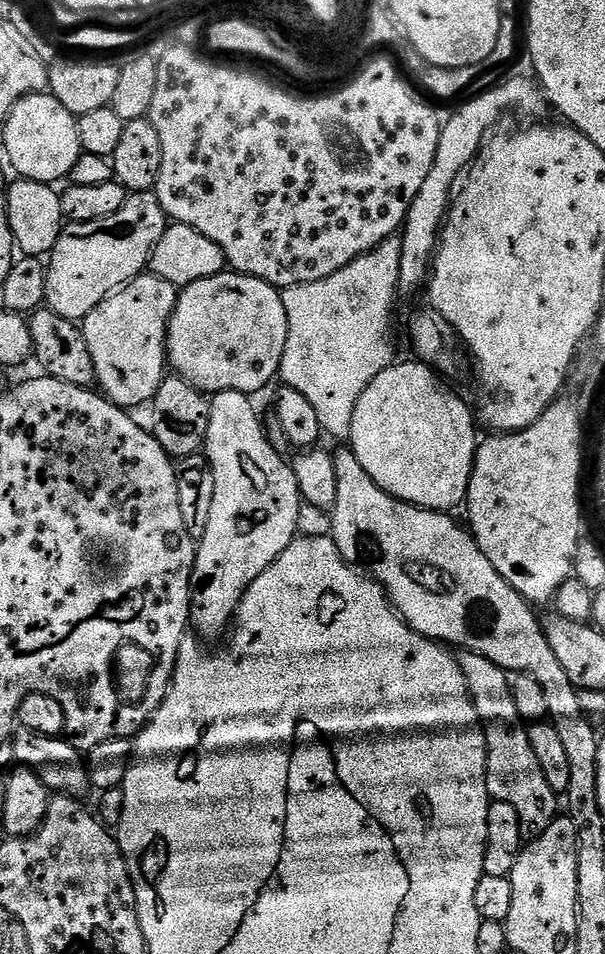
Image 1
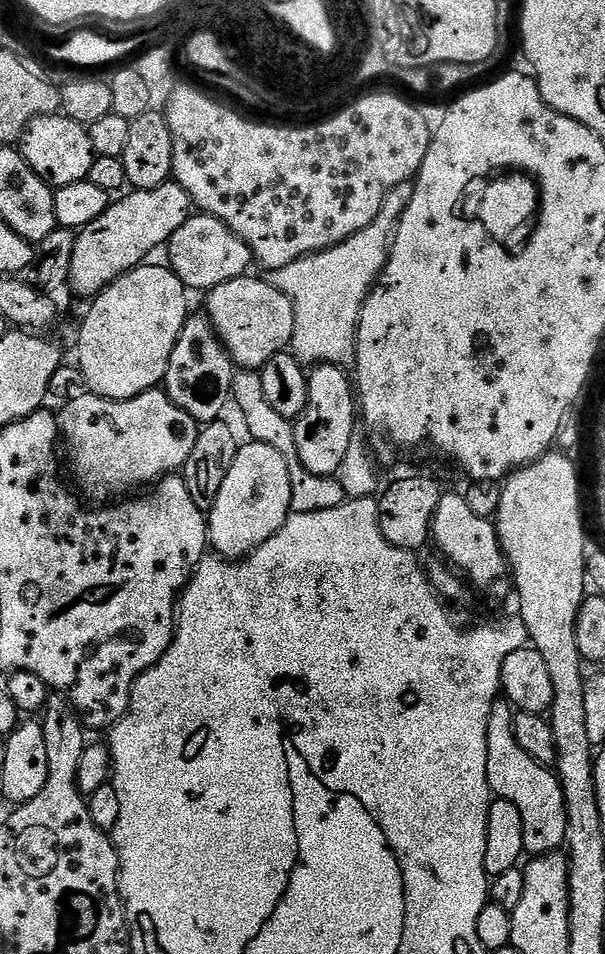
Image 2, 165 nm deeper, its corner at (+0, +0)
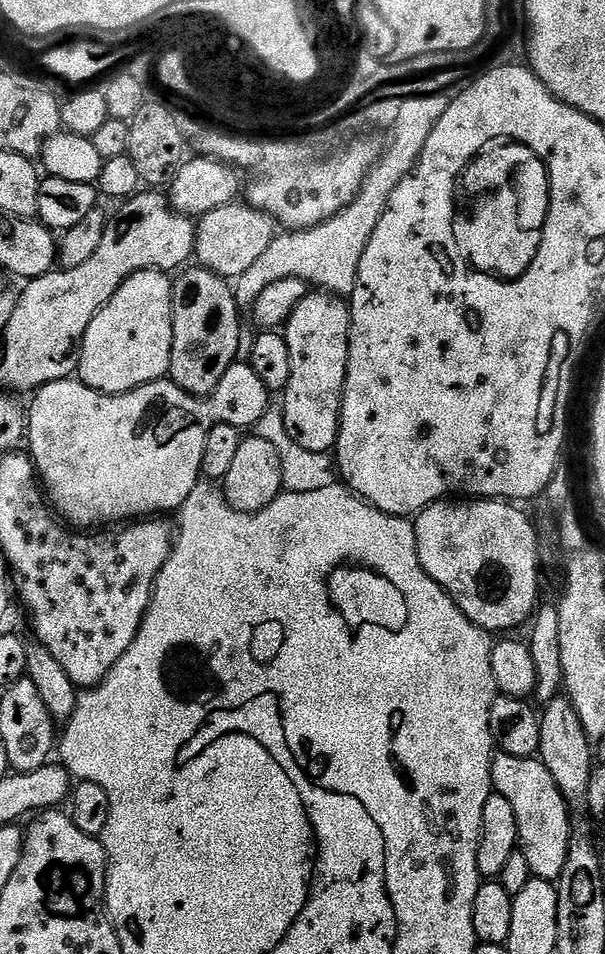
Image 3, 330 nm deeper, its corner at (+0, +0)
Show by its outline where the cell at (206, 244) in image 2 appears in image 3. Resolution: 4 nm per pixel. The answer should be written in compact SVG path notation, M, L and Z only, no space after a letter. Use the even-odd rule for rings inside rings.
M233 202L218 206L218 210L210 210L205 216L199 217L194 260L199 267L232 282L237 276L246 274L250 266L254 266L255 260L266 251L266 246L270 246L277 234L277 225L264 213L248 207L247 203Z

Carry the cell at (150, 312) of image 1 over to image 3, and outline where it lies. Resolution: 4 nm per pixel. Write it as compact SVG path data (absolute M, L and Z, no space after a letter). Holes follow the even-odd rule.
M155 270L134 274L90 322L80 345L79 379L116 396L169 375L172 346L172 280Z

